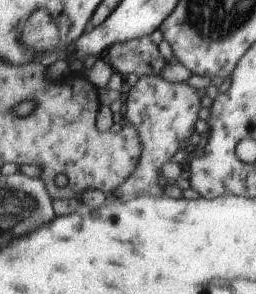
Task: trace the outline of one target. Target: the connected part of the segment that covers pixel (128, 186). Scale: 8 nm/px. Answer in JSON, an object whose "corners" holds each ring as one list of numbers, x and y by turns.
{"corners":[[143,75,129,90,125,102,126,124,131,124,141,138,141,158,135,172,115,190,109,193,121,200,131,200,139,196,163,196,164,188,159,186,159,170,165,162,180,150,185,140,190,140,193,132,200,128,197,114,201,107,201,99,195,88,186,81,169,82,160,75]]}

